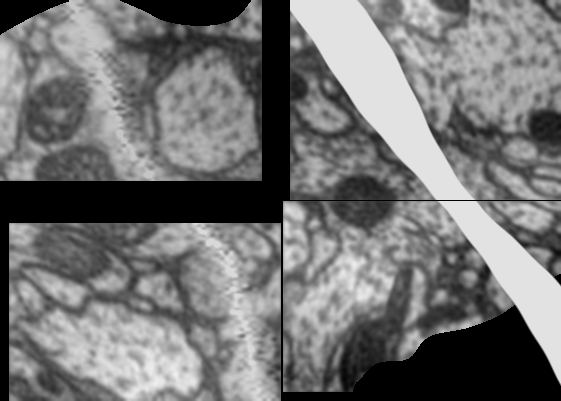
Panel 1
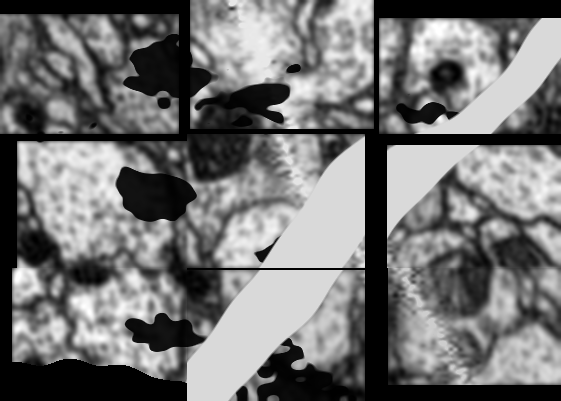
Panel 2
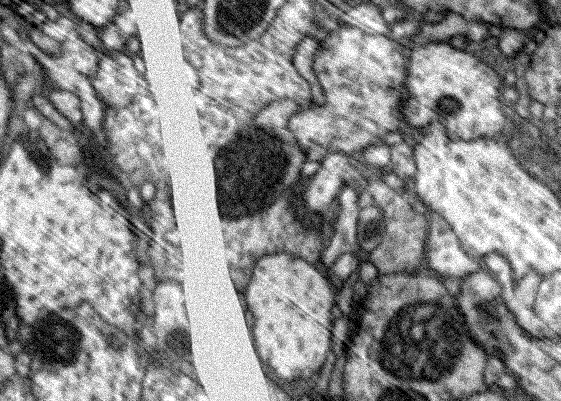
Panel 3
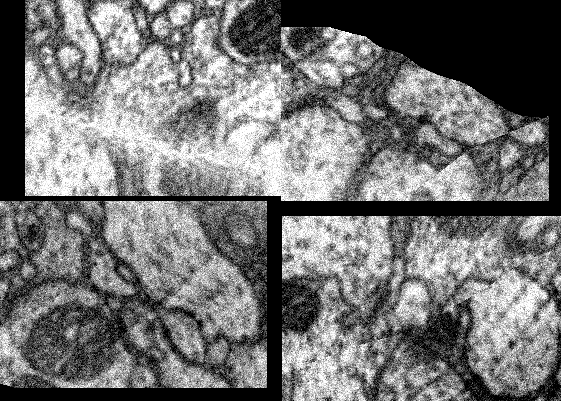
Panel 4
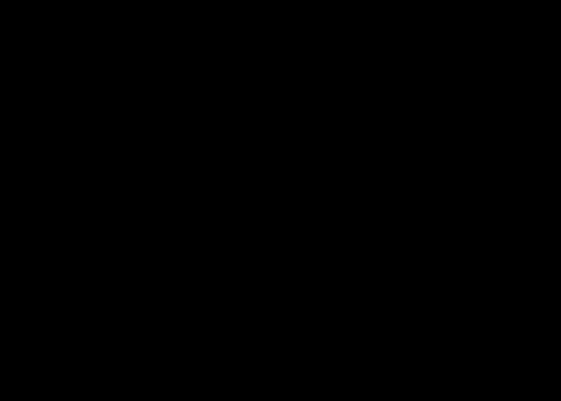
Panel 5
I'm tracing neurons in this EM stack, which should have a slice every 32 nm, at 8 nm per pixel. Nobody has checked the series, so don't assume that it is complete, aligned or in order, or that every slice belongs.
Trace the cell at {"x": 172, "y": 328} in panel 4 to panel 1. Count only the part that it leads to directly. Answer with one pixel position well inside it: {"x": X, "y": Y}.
{"x": 57, "y": 288}

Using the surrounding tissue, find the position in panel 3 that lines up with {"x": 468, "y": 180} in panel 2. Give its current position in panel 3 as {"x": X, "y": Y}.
{"x": 428, "y": 191}

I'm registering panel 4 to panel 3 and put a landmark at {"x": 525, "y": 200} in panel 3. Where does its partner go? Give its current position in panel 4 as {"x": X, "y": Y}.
{"x": 212, "y": 273}

